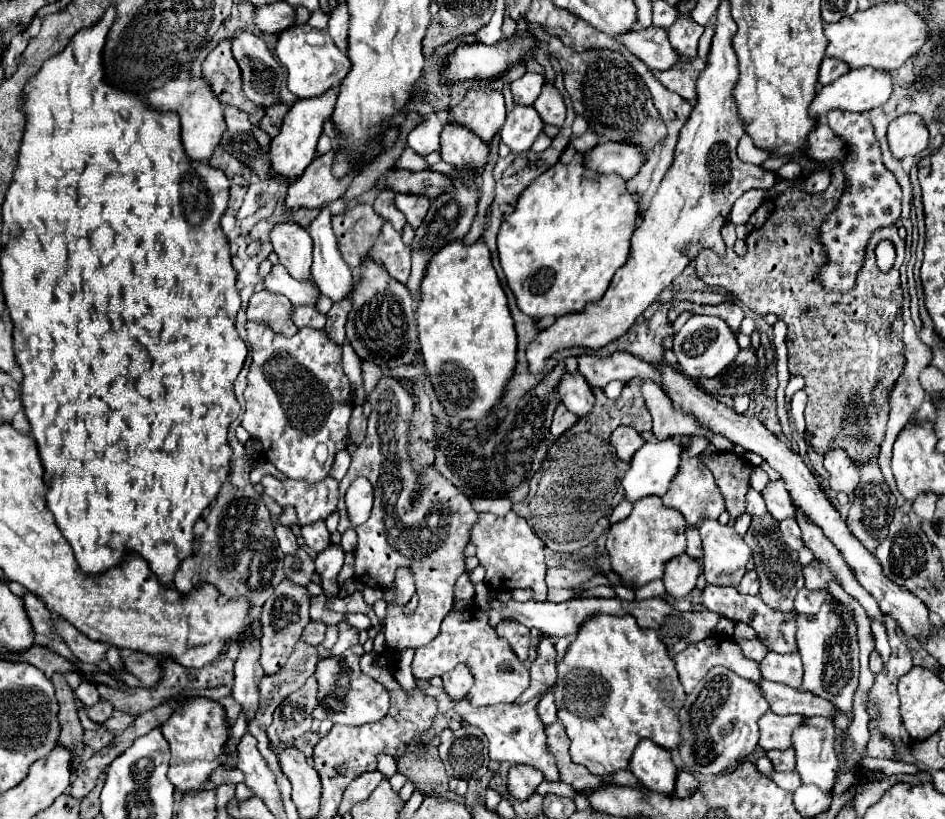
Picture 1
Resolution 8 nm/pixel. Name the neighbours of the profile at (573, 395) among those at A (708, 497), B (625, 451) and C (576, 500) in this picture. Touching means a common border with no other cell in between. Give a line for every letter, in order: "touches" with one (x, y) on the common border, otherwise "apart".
A: apart
B: apart
C: touches (594, 404)

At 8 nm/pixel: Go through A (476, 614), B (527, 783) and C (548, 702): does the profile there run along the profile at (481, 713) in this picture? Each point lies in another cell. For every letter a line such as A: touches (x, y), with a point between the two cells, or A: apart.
A: touches (487, 704)
B: touches (532, 766)
C: touches (537, 711)

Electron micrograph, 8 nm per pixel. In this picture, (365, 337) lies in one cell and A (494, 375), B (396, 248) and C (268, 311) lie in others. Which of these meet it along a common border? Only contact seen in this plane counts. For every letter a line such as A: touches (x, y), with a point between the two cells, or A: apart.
A: touches (417, 328)
B: touches (392, 277)
C: apart

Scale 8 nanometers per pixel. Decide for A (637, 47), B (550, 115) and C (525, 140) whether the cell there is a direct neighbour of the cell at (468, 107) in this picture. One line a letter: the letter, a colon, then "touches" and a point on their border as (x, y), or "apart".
A: apart
B: apart
C: touches (504, 122)

